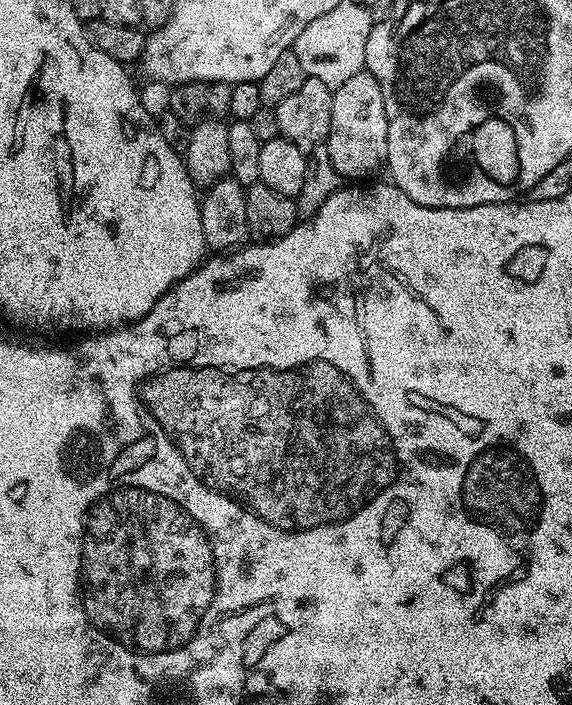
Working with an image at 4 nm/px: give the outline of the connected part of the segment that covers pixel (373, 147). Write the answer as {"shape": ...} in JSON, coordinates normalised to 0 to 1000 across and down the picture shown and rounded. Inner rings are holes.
{"shape":[[[642,102],[605,111],[580,133],[577,190],[570,200],[584,241],[608,258],[636,258],[673,237],[678,224],[675,196],[675,145],[668,145],[668,122]]]}

